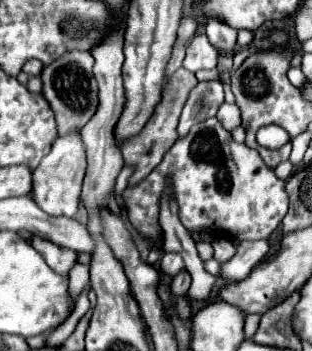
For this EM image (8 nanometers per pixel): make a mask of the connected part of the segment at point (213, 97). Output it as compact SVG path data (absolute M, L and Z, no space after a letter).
M221 79L197 83L197 87L191 91L191 95L183 107L183 113L181 113L181 121L177 127L179 139L183 139L195 123L215 117L217 107L221 107L223 101L225 101L225 93L223 93Z

